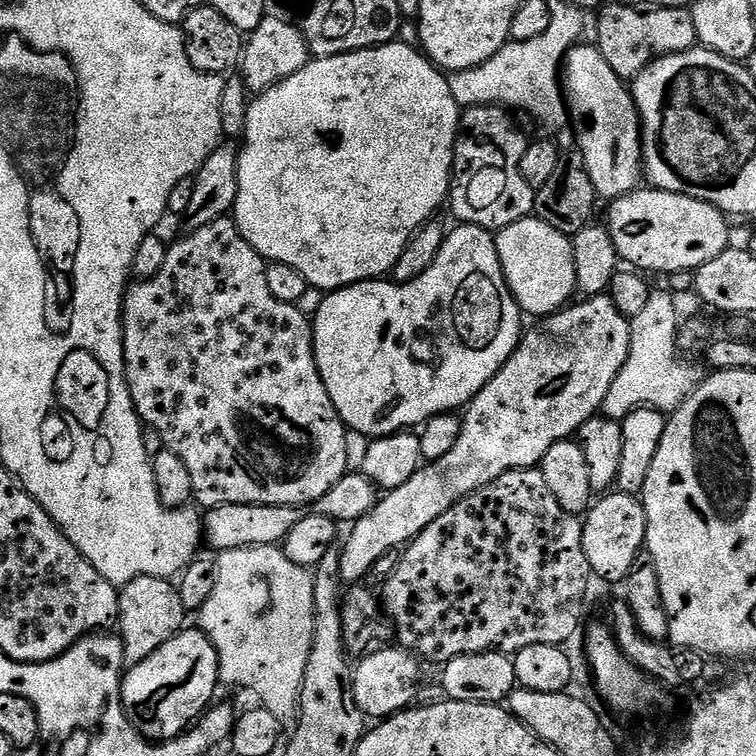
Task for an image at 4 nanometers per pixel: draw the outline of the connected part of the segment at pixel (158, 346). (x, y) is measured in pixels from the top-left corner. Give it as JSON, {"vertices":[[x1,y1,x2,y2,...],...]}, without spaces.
{"vertices":[[235,219,215,220,202,226,202,230,194,230,181,237,176,245,173,243,169,247,166,262,162,262,162,270,158,270,152,280,129,283,128,291,124,293,124,373,136,412,149,429,152,427,160,435,160,440,164,443,161,445,167,451,178,454,182,462,186,462,197,505,204,504,205,509,227,504,265,504,295,508,315,505,316,500,322,498,322,494,326,494,326,490,330,490,330,486,334,486,348,472,346,434,349,429,345,428,338,410,334,410,330,394,326,394,326,386,320,377,316,355,312,349,312,325,309,317,303,316,296,305,278,302,278,298,270,294,270,286,266,282,268,264,264,257,256,253,254,246,250,246,250,242,242,238]]}

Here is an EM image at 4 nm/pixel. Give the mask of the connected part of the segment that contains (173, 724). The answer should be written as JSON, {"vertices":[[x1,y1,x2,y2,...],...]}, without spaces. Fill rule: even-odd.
{"vertices":[[191,626,185,627,183,630,176,633,174,638,170,638,162,646,158,646,158,650,154,650,154,654,150,654,150,658,142,658,142,662,131,665,123,673,120,682,120,701,124,707,126,718,133,726,140,731,140,735,149,742,163,742,166,740,175,740,177,736,181,736,183,732,188,731,201,716,204,715,206,709,217,699,216,688,220,684,220,667,218,666,218,650,214,650,214,642,212,637,208,635,207,631,201,630]]}

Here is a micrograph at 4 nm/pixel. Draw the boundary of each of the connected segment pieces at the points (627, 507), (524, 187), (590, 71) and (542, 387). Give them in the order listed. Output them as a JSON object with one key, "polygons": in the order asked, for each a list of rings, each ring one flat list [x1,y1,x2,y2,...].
{"polygons":[[[616,490,601,495,588,509,582,523,582,546,585,548,591,575,608,584,616,584,619,580,620,583,627,581,638,554,646,548,648,523,643,503,636,496,628,496,625,492]],[[490,104,463,109,450,189,450,208,452,204,452,212,460,224,499,230,533,215,536,189,520,173,530,140,524,137,514,117,508,108]],[[580,42,569,50,563,61,562,89,567,101,567,115,576,133,575,147,579,155,584,157,597,197,604,199,605,196,605,201,611,202,628,192,637,191,642,184,644,149,640,143,640,115,629,85,618,74,614,74,610,62,602,58,599,48]],[[611,295,589,296,579,302,581,304,569,303,551,316,537,319,533,323,536,325,521,335,520,345,506,366,502,366,502,370,498,370,498,374,494,374,487,386,463,409,458,442,454,442,454,450,450,450,450,454,420,467,414,478,393,492,384,492,376,505,351,525,352,533,345,544,343,541,340,554,340,578,345,585,352,586,363,581,360,579,387,552,395,553,411,544,415,536,422,534,422,530,434,522,434,518,442,518,446,510,471,492,477,492,507,472,537,467,550,446,579,433,580,427,603,409,606,394,610,394,610,386,614,386,614,378,618,378,622,366,626,366,632,326,629,317,620,313]]]}

